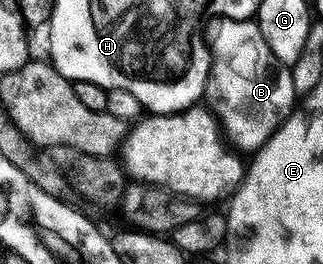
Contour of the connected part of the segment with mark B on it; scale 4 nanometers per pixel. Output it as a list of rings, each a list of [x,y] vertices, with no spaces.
[[[223,19],[218,22],[215,34],[210,34],[211,70],[207,76],[205,105],[215,114],[226,140],[236,150],[254,151],[262,147],[282,125],[285,118],[296,108],[297,94],[293,87],[293,75],[288,66],[282,65],[269,51],[269,43],[265,43],[265,35],[261,35],[258,24],[251,19]]]

